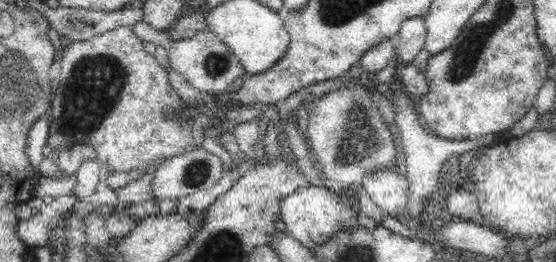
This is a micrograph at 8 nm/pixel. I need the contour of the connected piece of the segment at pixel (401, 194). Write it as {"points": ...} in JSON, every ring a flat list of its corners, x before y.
{"points":[[393,168,367,174,360,187,367,191,373,203,385,214,396,217,405,210,409,182,401,173,395,173]]}

